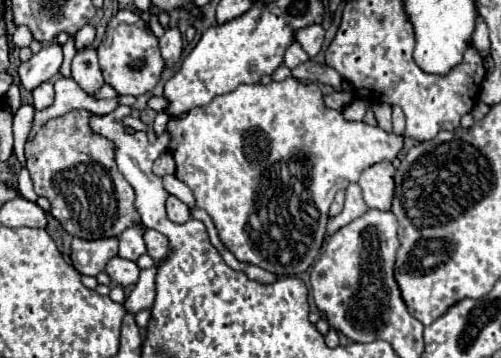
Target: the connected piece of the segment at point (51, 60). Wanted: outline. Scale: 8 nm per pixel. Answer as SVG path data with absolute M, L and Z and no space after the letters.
M59 44L41 48L39 54L31 56L27 62L19 64L17 72L19 72L21 86L27 92L33 92L41 82L51 80L59 72L61 62L63 62L63 52L61 52Z

